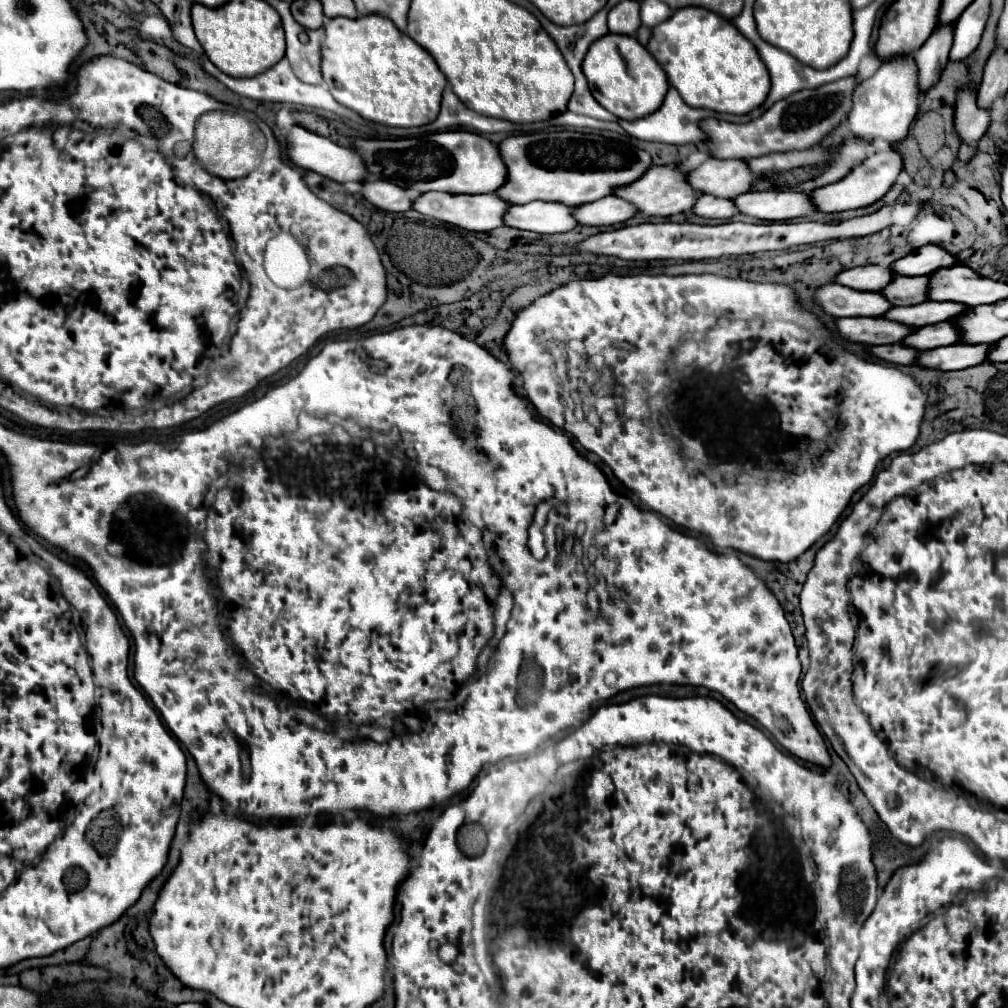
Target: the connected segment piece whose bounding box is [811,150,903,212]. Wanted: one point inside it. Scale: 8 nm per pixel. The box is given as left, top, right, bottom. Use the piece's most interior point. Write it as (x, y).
(868, 181)

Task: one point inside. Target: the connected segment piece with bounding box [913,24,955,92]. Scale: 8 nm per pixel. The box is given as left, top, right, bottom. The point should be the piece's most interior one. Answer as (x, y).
(931, 58)

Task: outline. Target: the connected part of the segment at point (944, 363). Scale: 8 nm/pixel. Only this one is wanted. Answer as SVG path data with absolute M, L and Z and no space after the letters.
M951 344L941 346L935 350L925 350L919 354L917 364L925 368L939 368L939 370L963 370L987 360L991 344Z

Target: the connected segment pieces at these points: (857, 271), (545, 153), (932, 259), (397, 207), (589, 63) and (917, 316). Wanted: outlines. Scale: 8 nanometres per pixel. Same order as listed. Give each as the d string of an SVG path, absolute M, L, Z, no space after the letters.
M859 266L845 270L837 276L837 282L855 290L869 290L869 292L879 292L883 290L889 282L893 280L891 270L885 266Z
M559 130L541 134L517 134L503 140L499 150L509 168L509 180L497 192L511 204L553 200L575 208L609 196L619 186L633 184L651 166L649 152L639 150L633 144L609 140L591 132Z
M929 244L919 248L919 252L913 252L897 262L891 264L891 270L901 276L929 276L931 272L939 268L949 268L951 264L959 264L955 256L951 256L945 248Z
M367 180L363 182L361 194L375 204L381 210L387 212L405 212L413 206L413 196L405 188L399 188L397 184L383 182L383 180Z
M605 34L595 40L583 60L583 74L595 100L623 120L637 120L655 112L669 88L663 68L655 64L655 58L633 36Z
M927 300L927 302L915 304L915 306L897 306L897 308L891 308L891 312L887 312L885 318L909 324L913 328L921 328L921 326L927 326L927 324L935 324L935 322L957 318L967 308L969 308L967 304Z

